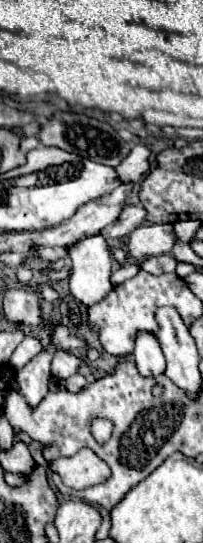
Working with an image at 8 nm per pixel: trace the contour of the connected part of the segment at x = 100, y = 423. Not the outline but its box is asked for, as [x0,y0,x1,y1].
[92,420,112,442]

